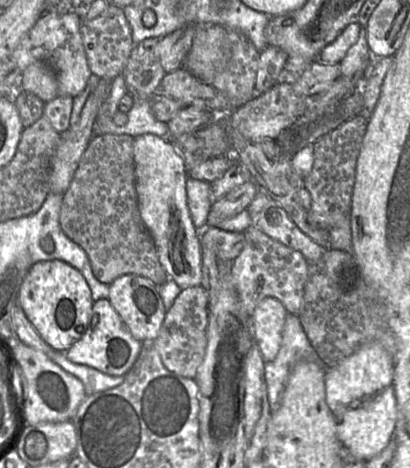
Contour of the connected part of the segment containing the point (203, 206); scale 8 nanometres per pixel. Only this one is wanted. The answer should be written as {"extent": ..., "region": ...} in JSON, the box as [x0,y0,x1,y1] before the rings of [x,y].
{"extent":[186,177,214,229],"region":[[[188,177],[186,185],[187,205],[196,229],[207,226],[207,216],[214,202],[210,190],[211,183]]]}

